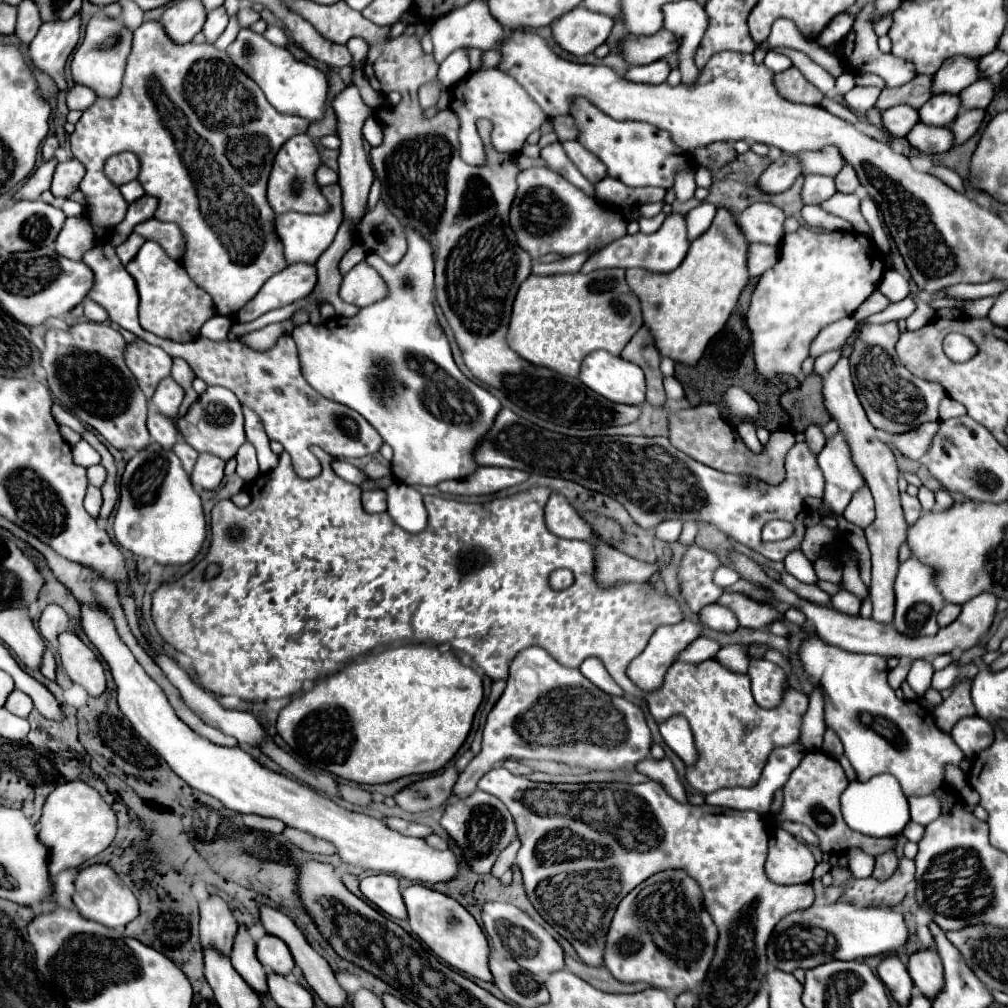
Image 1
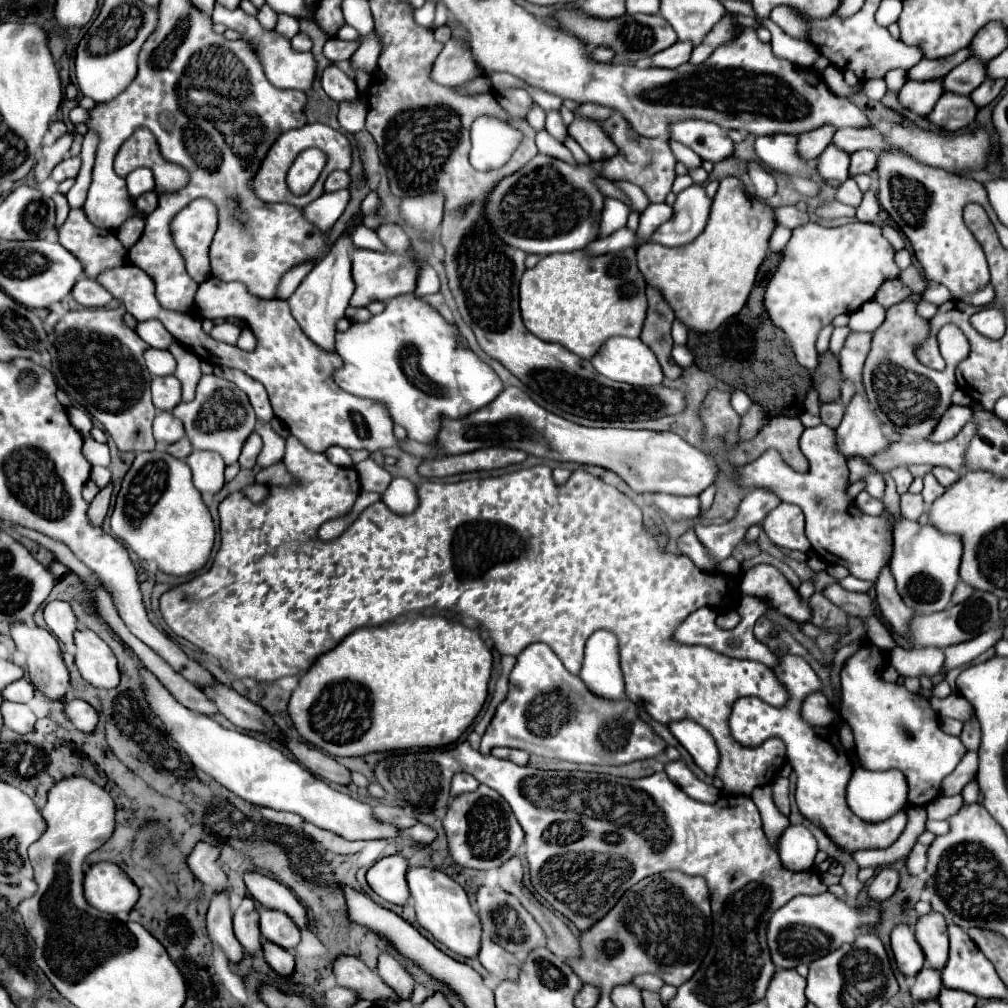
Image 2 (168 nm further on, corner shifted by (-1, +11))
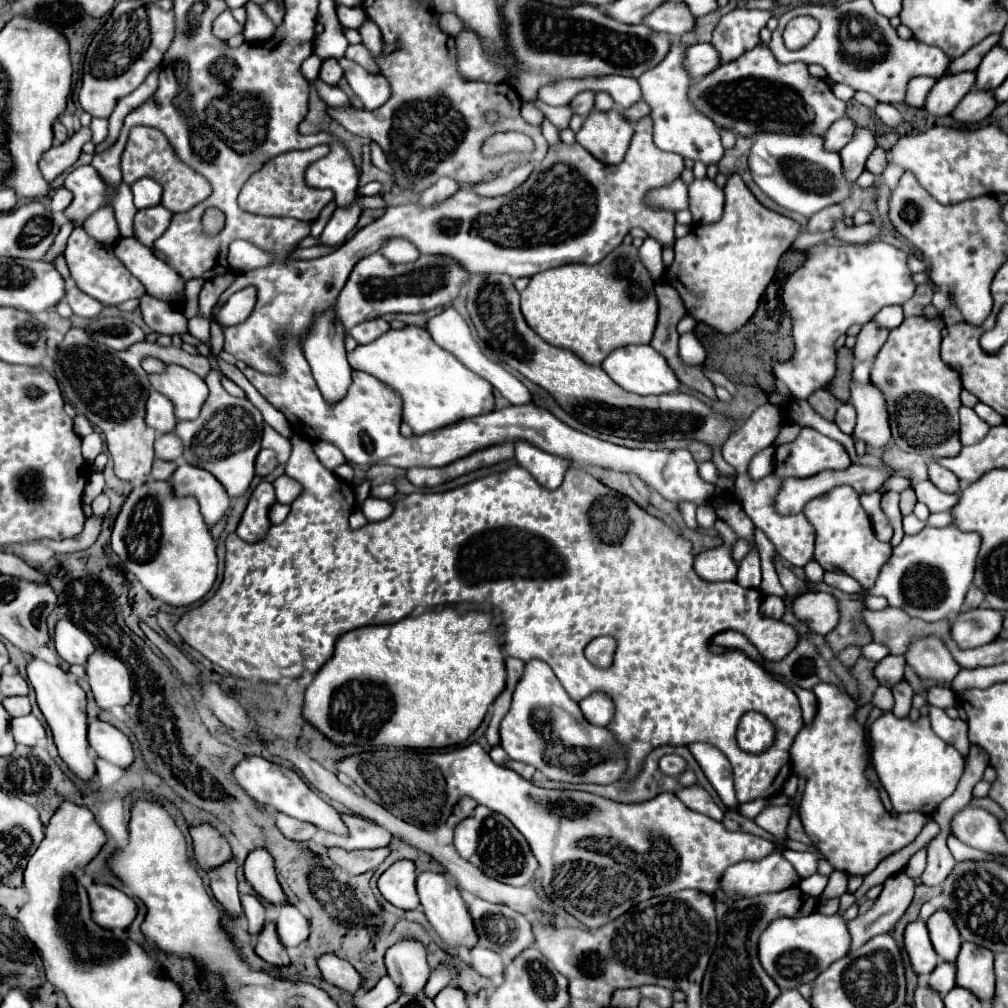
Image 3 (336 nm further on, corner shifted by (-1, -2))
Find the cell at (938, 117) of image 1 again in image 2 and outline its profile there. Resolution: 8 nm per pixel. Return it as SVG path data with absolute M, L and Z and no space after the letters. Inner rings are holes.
M974 56L956 66L950 74L946 74L944 90L956 90L956 94L970 94L986 80L986 76L986 64Z

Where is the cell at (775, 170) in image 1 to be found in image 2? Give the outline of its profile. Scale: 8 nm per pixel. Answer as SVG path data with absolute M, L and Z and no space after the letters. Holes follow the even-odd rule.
M826 124L818 130L810 130L806 134L800 136L800 144L798 150L804 158L816 158L822 154L822 150L832 142L836 128L832 124Z

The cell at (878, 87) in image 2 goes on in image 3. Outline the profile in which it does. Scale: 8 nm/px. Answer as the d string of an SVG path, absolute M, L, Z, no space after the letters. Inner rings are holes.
M878 103L878 105L874 107L874 113L876 113L876 117L878 117L882 123L886 123L886 125L890 125L890 127L896 127L896 125L902 121L902 115L900 115L892 105L888 105L888 103Z

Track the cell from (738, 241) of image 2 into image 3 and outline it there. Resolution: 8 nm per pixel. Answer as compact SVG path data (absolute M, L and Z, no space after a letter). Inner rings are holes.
M732 175L726 181L724 187L724 215L718 223L706 225L706 227L692 227L692 231L698 233L688 233L682 239L676 239L674 243L674 253L676 259L674 263L666 269L666 279L670 281L672 287L678 289L680 299L686 307L686 313L694 317L698 323L708 325L710 329L728 335L736 329L740 329L756 311L760 295L764 293L766 285L770 283L778 259L782 257L784 251L792 245L796 235L800 233L800 225L784 215L778 215L764 205L758 203L758 199L750 193L750 189L744 185L740 175Z

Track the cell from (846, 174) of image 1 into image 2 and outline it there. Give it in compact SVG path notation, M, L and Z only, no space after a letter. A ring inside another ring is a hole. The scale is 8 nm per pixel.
M858 150L852 154L850 174L870 174L876 168L876 154L872 150Z

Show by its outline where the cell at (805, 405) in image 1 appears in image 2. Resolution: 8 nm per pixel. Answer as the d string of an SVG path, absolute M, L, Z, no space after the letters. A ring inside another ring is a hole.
M824 352L820 356L820 366L812 374L812 382L818 388L822 402L838 402L840 400L842 372L840 372L838 358L832 352Z

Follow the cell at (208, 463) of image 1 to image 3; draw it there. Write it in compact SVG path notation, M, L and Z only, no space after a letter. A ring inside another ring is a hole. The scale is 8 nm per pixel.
M182 463L174 471L170 481L176 495L194 495L198 499L200 513L204 515L204 521L208 525L214 525L230 505L230 497L226 495L222 483L218 483L214 475L210 475L200 467Z

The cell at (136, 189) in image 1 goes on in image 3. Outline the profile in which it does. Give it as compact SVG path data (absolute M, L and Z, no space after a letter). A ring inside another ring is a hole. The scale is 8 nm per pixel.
M138 179L132 187L132 195L134 195L134 205L138 209L146 209L146 207L154 207L160 203L162 197L162 187L154 181L154 179Z

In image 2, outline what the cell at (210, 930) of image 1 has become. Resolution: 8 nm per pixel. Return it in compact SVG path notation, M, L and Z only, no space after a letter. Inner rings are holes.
M198 842L188 856L188 866L196 874L196 878L212 886L216 892L230 888L226 880L226 872L218 864L218 856L220 856L220 848L208 842Z

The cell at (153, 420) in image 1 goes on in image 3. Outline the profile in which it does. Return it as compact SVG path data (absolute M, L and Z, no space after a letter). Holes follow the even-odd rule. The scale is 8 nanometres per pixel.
M176 433L158 435L154 441L154 451L156 451L158 459L178 461L182 457L182 439L178 439Z

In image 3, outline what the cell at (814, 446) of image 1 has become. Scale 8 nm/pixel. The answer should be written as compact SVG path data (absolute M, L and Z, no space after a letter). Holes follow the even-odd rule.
M842 403L838 407L838 411L836 411L834 423L840 427L842 433L850 435L852 429L854 429L854 425L856 425L856 411L854 411L854 407L850 403Z

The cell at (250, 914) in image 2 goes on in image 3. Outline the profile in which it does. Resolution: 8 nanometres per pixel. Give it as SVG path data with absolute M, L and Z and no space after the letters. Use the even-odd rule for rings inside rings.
M242 895L242 909L244 909L246 921L248 921L248 933L250 933L252 939L256 939L258 931L262 931L262 927L266 923L264 907L262 907L262 903L260 903L258 897L254 897L254 895Z

